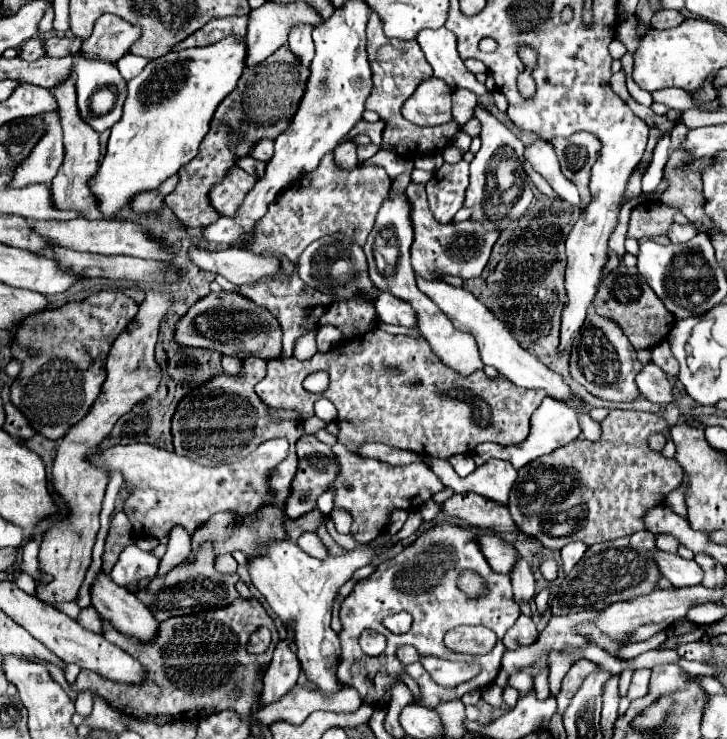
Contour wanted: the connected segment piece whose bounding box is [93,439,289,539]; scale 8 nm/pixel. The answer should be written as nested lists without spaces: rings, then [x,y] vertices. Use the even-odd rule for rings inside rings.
[[[271,439],[235,463],[205,467],[167,449],[149,443],[135,443],[101,451],[97,457],[93,457],[93,463],[105,465],[109,471],[119,469],[123,473],[123,479],[131,491],[131,497],[125,501],[125,515],[133,523],[137,537],[163,539],[177,525],[185,527],[189,533],[195,533],[197,527],[207,523],[219,511],[245,517],[257,513],[263,505],[273,505],[275,495],[267,485],[267,479],[271,471],[287,457],[287,451],[287,439]]]

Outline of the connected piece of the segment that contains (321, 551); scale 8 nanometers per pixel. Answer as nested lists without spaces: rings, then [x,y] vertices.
[[[307,532],[305,535],[301,535],[297,539],[297,545],[307,553],[307,555],[313,555],[315,559],[325,559],[329,553],[327,549],[323,547],[321,539],[315,535],[315,532]]]

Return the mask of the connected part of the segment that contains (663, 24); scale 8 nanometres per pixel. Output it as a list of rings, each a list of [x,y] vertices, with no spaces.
[[[661,10],[654,13],[651,19],[651,27],[659,30],[669,29],[681,25],[685,21],[685,15],[677,10]]]

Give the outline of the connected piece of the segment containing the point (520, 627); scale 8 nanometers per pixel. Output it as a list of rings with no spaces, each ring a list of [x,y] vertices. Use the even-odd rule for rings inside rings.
[[[521,615],[517,623],[505,633],[503,643],[507,649],[519,649],[523,645],[535,643],[535,639],[537,639],[537,629],[535,629],[533,619],[527,615]]]

